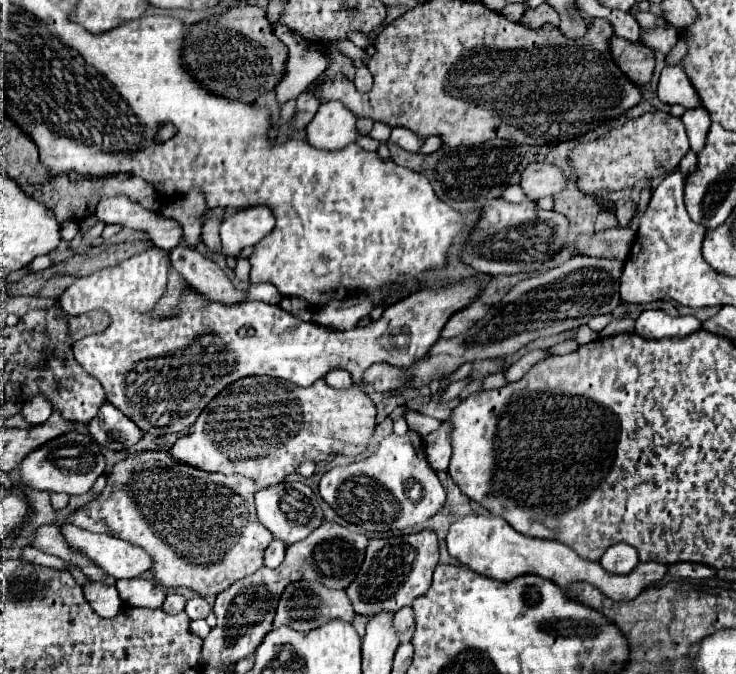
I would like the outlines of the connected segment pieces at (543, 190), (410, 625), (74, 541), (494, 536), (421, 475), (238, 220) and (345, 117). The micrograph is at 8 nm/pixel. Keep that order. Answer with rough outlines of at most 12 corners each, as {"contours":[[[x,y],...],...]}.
{"contours":[[[530,164],[520,186],[530,200],[554,196],[566,184],[552,164]],[[412,606],[394,614],[400,642],[410,642],[414,634]],[[70,524],[62,536],[112,578],[136,578],[154,564],[140,546]],[[474,514],[448,530],[450,556],[494,580],[536,574],[634,600],[666,576],[658,562],[610,574],[556,540]],[[416,432],[332,468],[320,496],[388,532],[446,502]],[[252,206],[222,222],[222,250],[236,256],[274,230],[268,206]],[[340,102],[320,104],[306,126],[314,148],[358,140],[356,116]]]}

